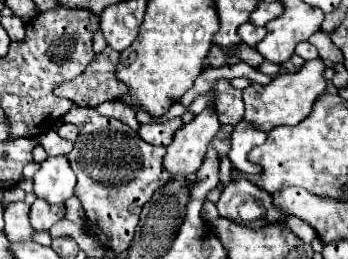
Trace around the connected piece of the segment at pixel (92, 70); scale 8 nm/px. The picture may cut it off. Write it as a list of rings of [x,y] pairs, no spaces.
[[[102,53],[94,57],[94,61],[70,83],[64,81],[56,87],[54,95],[70,97],[80,107],[96,107],[104,101],[116,101],[120,95],[128,95],[128,87],[124,87],[116,79],[116,63],[120,55],[104,57]]]

